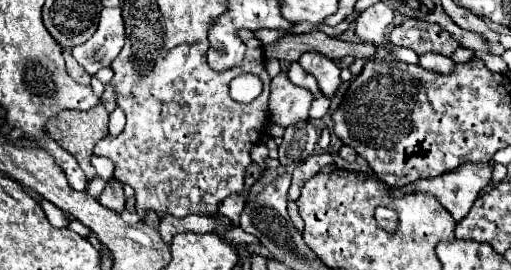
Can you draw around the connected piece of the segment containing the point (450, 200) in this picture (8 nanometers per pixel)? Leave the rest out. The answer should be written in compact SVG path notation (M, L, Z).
M463 164L461 168L447 172L443 176L427 178L427 180L415 180L407 186L387 186L389 196L399 198L409 192L429 192L433 194L443 208L451 212L455 220L461 220L467 216L467 212L473 206L473 200L479 196L479 192L491 182L491 170L489 164Z

